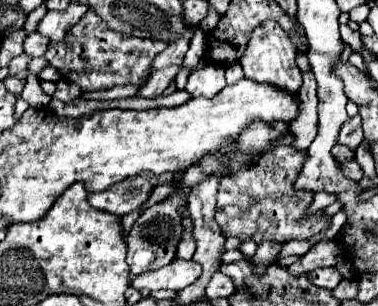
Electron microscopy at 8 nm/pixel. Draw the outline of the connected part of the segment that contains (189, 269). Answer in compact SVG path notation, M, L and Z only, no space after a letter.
M172 260L168 266L162 266L160 270L148 270L144 274L138 274L132 278L132 288L136 290L182 290L190 286L202 272L202 266L194 260Z

